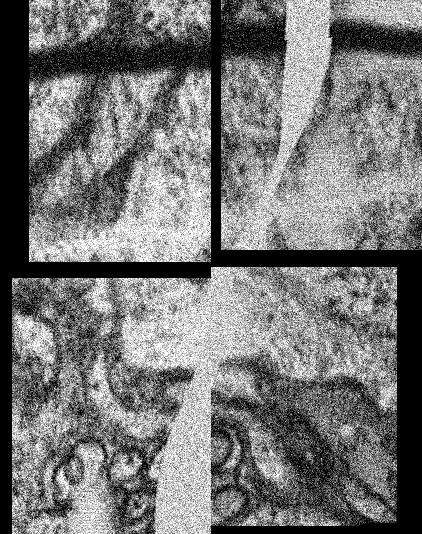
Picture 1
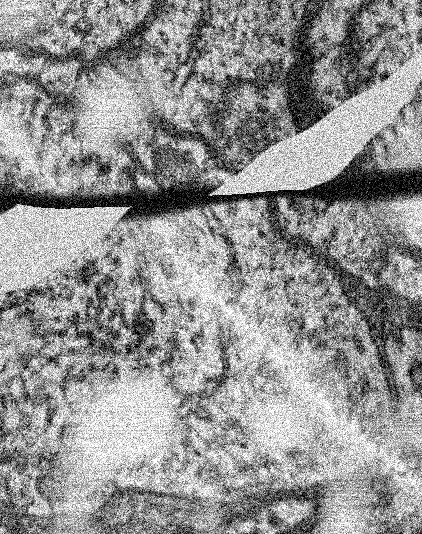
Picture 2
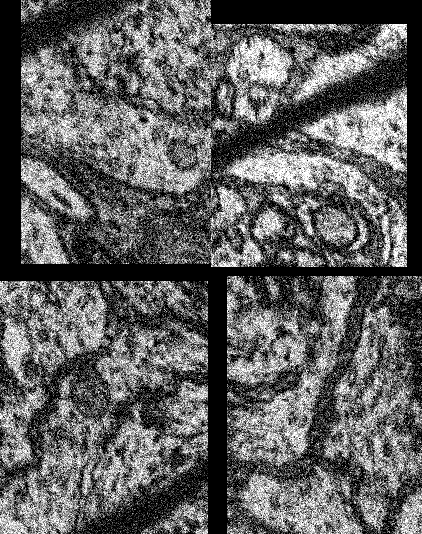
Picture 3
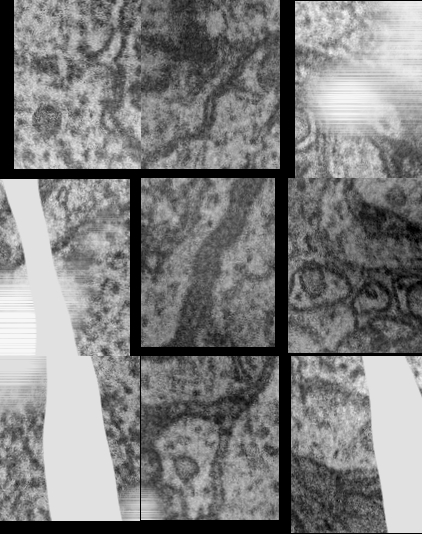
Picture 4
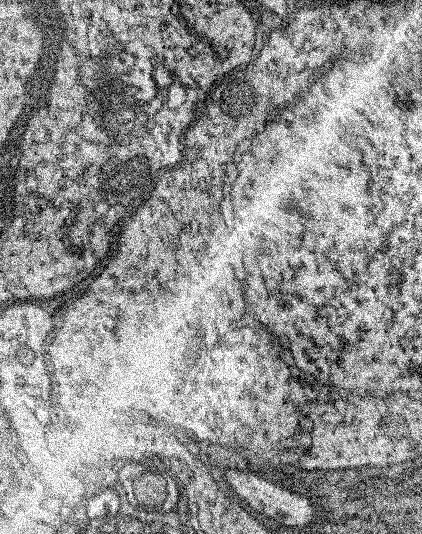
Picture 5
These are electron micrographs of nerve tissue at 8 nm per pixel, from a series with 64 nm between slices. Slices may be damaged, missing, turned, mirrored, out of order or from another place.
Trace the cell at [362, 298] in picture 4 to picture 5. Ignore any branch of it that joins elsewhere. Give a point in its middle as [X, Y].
[107, 504]

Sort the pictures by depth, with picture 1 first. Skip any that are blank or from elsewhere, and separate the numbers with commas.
1, 2, 4, 3, 5

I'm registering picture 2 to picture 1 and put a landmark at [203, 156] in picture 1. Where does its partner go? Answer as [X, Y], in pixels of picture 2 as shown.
[270, 285]

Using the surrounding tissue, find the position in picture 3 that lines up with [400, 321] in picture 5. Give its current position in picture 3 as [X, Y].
[201, 38]

